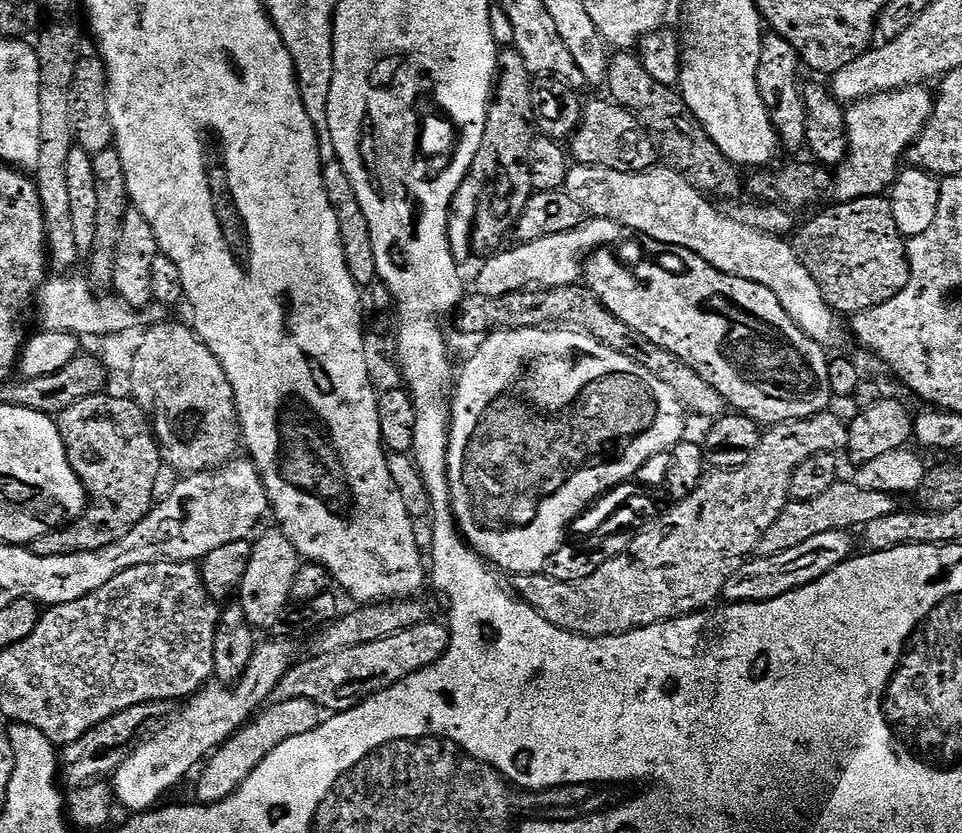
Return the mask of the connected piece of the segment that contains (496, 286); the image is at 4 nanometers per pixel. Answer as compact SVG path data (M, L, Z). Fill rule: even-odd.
M594 218L566 234L548 235L534 242L519 243L515 245L516 248L510 250L503 249L487 259L489 261L478 274L475 291L486 297L501 297L524 288L556 288L559 285L577 283L582 274L585 258L602 245L611 245L608 243L611 242L611 234L615 230L614 224L601 224L601 221ZM600 228L603 236L600 235ZM602 242L606 244L601 244Z

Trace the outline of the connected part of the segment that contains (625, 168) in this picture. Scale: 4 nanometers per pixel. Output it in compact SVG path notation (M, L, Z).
M608 98L583 105L580 124L570 137L570 144L570 156L575 163L602 166L619 172L644 172L653 167L655 160L652 159L658 156L655 139L645 131L635 113Z

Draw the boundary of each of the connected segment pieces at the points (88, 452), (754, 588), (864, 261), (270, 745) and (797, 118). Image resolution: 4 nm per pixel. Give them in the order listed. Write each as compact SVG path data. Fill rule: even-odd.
M108 395L87 396L77 400L74 406L61 412L58 417L62 442L68 451L68 461L78 479L83 482L88 501L84 514L77 520L32 541L31 551L37 552L39 556L61 556L102 550L118 542L118 538L126 538L126 534L130 534L130 530L134 530L134 526L138 526L138 522L142 522L144 515L154 507L152 495L156 492L156 479L160 476L162 461L160 445L156 442L156 433L152 431L152 421L135 399L127 395Z
M843 528L826 530L822 534L814 534L806 538L806 542L790 550L749 558L738 570L734 570L734 574L730 574L722 593L723 599L729 604L757 604L763 600L785 596L795 588L821 580L827 572L834 571L837 566L852 559L857 551L852 536L851 531Z
M883 195L833 203L833 208L816 216L800 233L795 233L797 256L837 314L855 314L894 298L908 272L906 240L894 222L892 201Z
M291 700L290 702L269 703L255 718L252 718L240 731L220 745L208 756L203 765L204 773L196 784L195 799L202 804L216 804L236 792L246 782L246 778L282 742L290 738L298 738L302 734L310 734L326 719L325 709L309 700Z
M768 34L760 41L760 57L756 70L756 85L762 102L768 111L772 128L776 131L777 141L788 148L804 148L804 135L808 129L808 117L804 107L802 84L796 81L796 71L802 68L798 53L788 40L781 36Z

